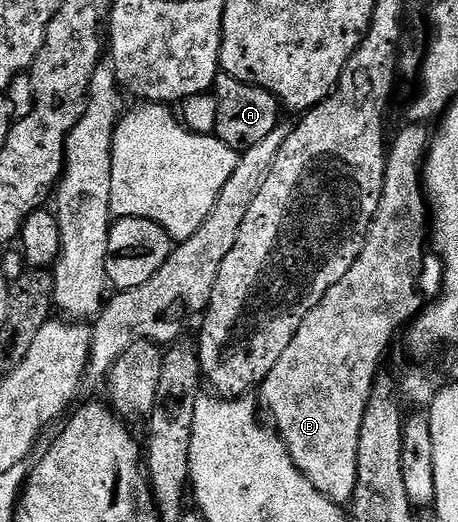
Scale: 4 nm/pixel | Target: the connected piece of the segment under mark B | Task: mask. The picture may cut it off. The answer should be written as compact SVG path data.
M424 124L405 127L387 147L382 200L354 268L350 268L350 272L346 272L346 276L342 276L342 280L322 296L310 316L302 320L302 328L294 332L294 340L290 340L278 364L270 368L258 387L259 405L265 415L268 413L272 417L271 425L287 444L288 455L296 467L306 475L310 484L314 484L314 488L318 488L318 492L337 504L351 503L354 496L358 480L358 436L362 432L362 416L366 416L366 404L378 373L376 365L387 352L396 329L400 325L403 327L418 310L416 285L424 270L424 242L426 246L430 238L430 203L422 185L422 167L428 153L430 130Z

